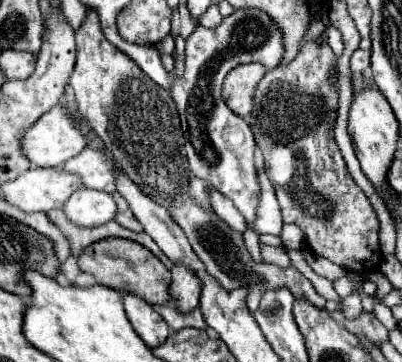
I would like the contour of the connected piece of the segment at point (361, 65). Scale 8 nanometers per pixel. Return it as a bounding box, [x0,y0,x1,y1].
[350,49,370,75]

